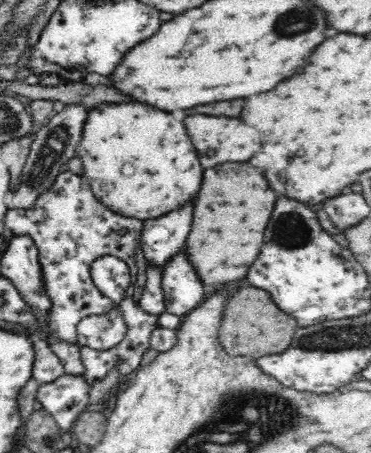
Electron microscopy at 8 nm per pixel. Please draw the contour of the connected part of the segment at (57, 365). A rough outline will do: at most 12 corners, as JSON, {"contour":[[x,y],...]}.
{"contour":[[31,338],[32,377],[44,384],[63,376],[64,365],[49,344]]}

